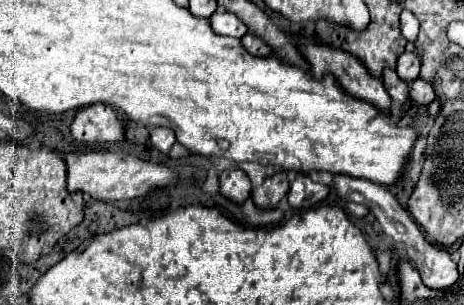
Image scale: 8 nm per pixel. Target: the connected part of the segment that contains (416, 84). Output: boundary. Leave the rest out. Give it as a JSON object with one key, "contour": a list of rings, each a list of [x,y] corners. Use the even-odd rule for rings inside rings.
{"contour":[[[416,78],[412,84],[410,84],[410,98],[422,106],[428,106],[436,94],[434,94],[434,88],[430,82],[422,80],[422,78]]]}

